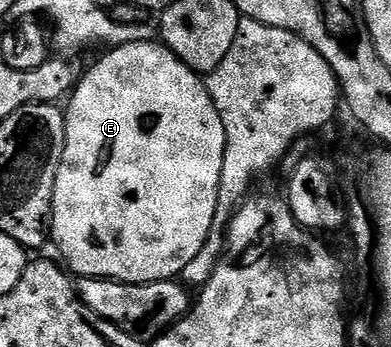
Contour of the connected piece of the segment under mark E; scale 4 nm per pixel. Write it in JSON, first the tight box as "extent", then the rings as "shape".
{"extent":[52,42,226,282],"shape":[[[129,42],[126,46],[107,49],[98,63],[91,65],[82,75],[81,82],[69,95],[66,115],[66,143],[64,156],[56,176],[54,189],[54,213],[52,215],[52,242],[58,245],[66,257],[65,265],[75,275],[84,278],[108,278],[112,282],[169,282],[177,279],[188,268],[189,262],[204,248],[216,216],[220,168],[224,168],[226,133],[224,120],[216,112],[211,87],[201,77],[186,67],[164,44],[153,42]]]}

